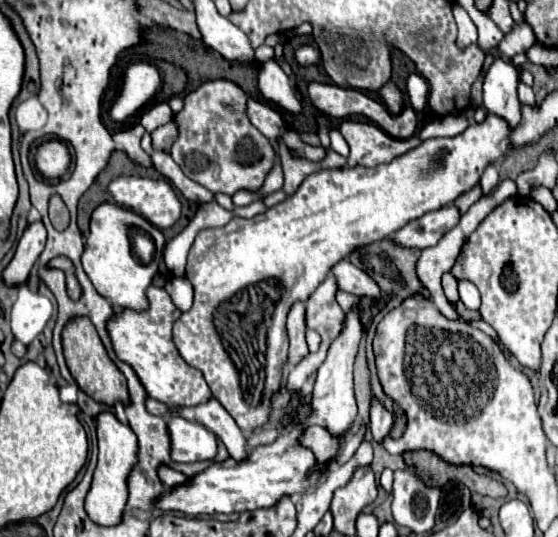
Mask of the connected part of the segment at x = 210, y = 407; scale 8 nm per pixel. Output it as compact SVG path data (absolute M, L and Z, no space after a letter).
M208 400L204 404L192 406L192 408L178 408L176 412L178 416L184 416L186 420L196 420L200 424L204 424L206 428L210 428L228 448L228 454L234 460L246 460L248 452L246 452L246 436L244 432L236 426L234 418L224 410L224 406L218 400Z

